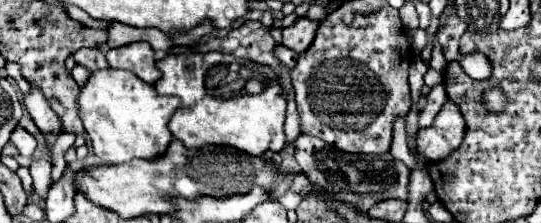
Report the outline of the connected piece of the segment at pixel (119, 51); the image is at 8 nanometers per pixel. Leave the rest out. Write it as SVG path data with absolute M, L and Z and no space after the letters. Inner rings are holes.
M134 42L128 46L114 48L106 54L106 60L112 68L134 72L146 84L154 84L160 78L160 70L156 68L154 50L150 48L150 44Z

